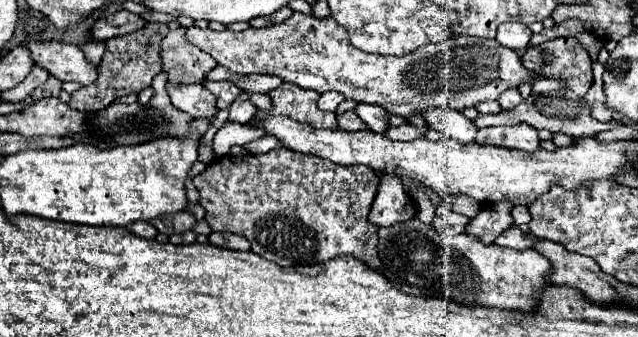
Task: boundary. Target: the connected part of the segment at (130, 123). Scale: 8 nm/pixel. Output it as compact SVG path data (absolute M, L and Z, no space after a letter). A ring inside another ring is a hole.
M161 71L155 79L153 79L153 103L149 103L149 107L139 107L137 103L133 105L109 105L105 111L93 113L89 119L89 137L73 137L75 141L89 141L95 143L99 147L115 147L115 145L137 145L137 143L145 143L151 141L153 137L183 137L189 133L189 121L191 117L185 115L183 111L177 111L171 103L169 103L169 95L165 91L165 83L167 83L167 71Z

